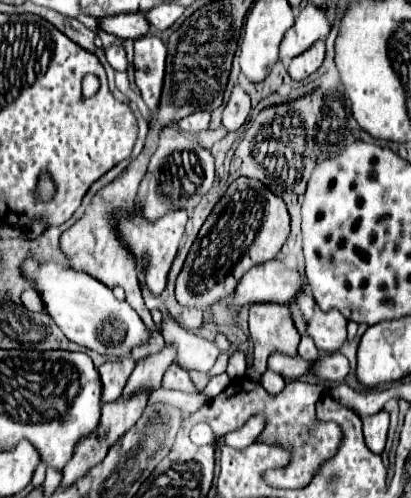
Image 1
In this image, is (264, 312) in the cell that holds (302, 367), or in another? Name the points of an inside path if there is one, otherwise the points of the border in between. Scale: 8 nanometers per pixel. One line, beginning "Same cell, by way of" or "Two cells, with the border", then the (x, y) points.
Two cells, with the border (267, 370), (268, 357), (270, 355), (273, 355), (274, 353), (283, 353), (292, 357), (298, 356)

